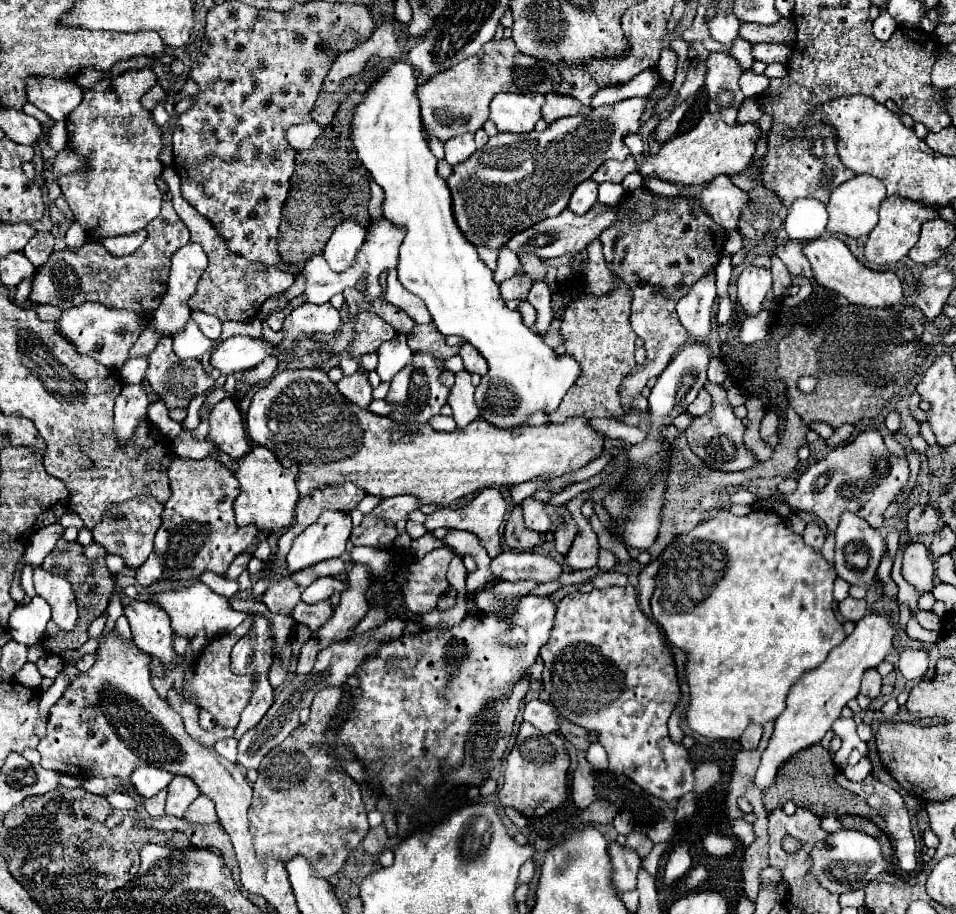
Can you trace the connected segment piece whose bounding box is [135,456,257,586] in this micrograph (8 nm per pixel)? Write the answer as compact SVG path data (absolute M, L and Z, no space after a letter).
M175 456L167 468L171 498L165 502L161 526L155 534L155 548L143 566L137 568L137 582L149 586L161 578L195 580L205 570L225 574L237 554L243 554L257 534L257 528L239 528L235 524L233 500L237 496L237 480L219 460L189 460Z

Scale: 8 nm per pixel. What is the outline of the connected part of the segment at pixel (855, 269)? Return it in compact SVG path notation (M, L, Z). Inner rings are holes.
M825 236L825 238L817 238L817 240L807 242L805 256L811 262L811 270L815 274L815 280L821 286L835 290L837 294L845 296L849 302L853 302L857 306L891 308L895 304L905 304L905 292L901 288L897 274L891 270L877 272L877 270L863 266L839 238Z

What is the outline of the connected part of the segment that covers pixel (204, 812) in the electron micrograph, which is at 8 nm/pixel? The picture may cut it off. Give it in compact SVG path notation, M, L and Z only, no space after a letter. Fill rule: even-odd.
M201 794L187 810L185 814L185 820L193 822L193 824L213 824L217 822L217 814L215 814L215 808L213 808L213 802L207 800L205 794Z

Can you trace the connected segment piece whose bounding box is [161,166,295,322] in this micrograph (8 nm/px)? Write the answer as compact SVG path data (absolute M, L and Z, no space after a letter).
M167 166L163 170L161 178L167 182L167 186L173 194L171 202L173 202L175 212L179 214L179 218L185 222L185 226L191 232L191 242L201 244L207 258L209 258L209 266L203 272L195 294L189 298L189 308L191 310L203 310L211 316L217 316L221 322L227 322L227 320L247 322L247 320L253 320L259 314L261 304L269 296L285 292L295 282L295 276L291 272L277 270L275 266L269 266L269 264L251 262L251 260L245 260L243 256L237 256L235 252L229 252L225 240L221 240L221 234L215 230L215 226L209 224L209 220L205 220L197 210L193 210L193 206L183 198L181 178L177 176L177 172Z

